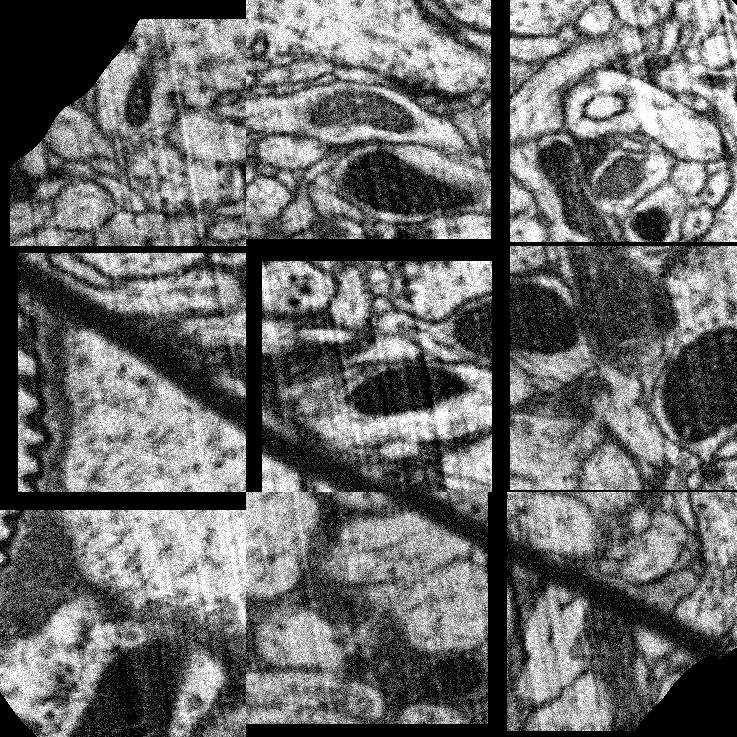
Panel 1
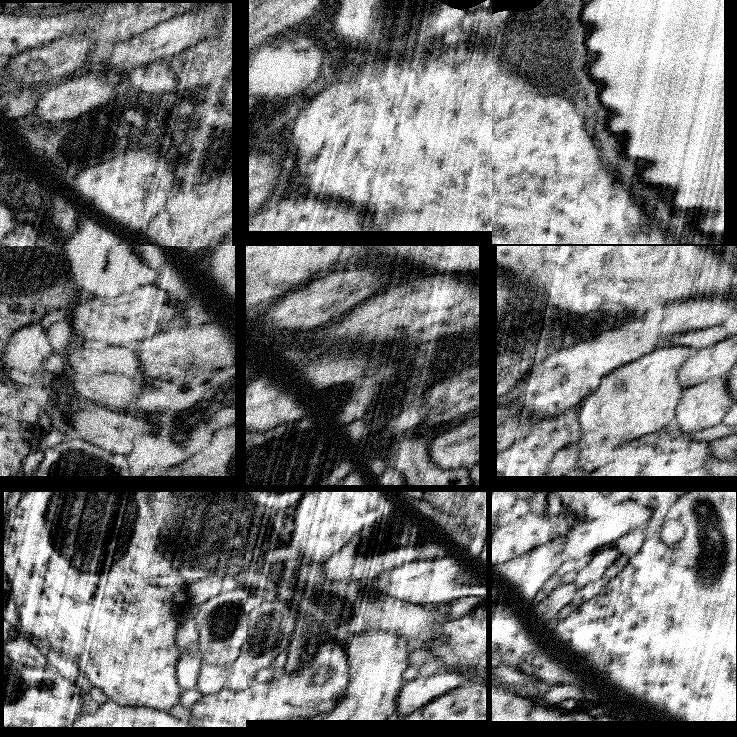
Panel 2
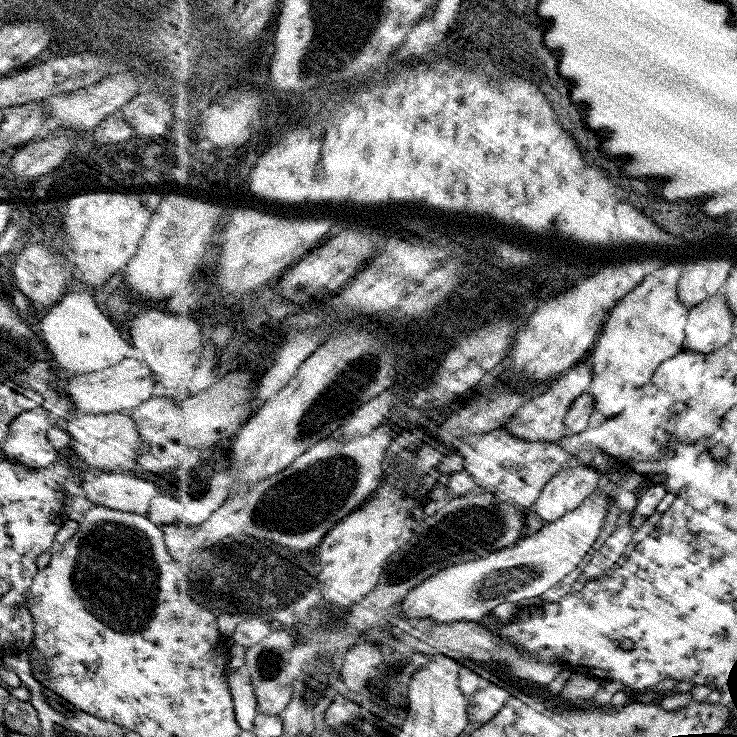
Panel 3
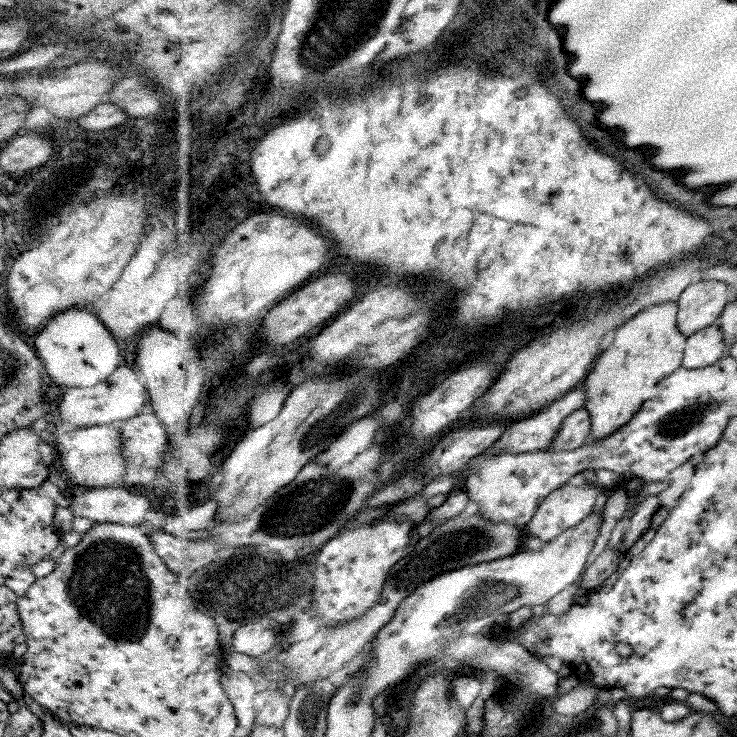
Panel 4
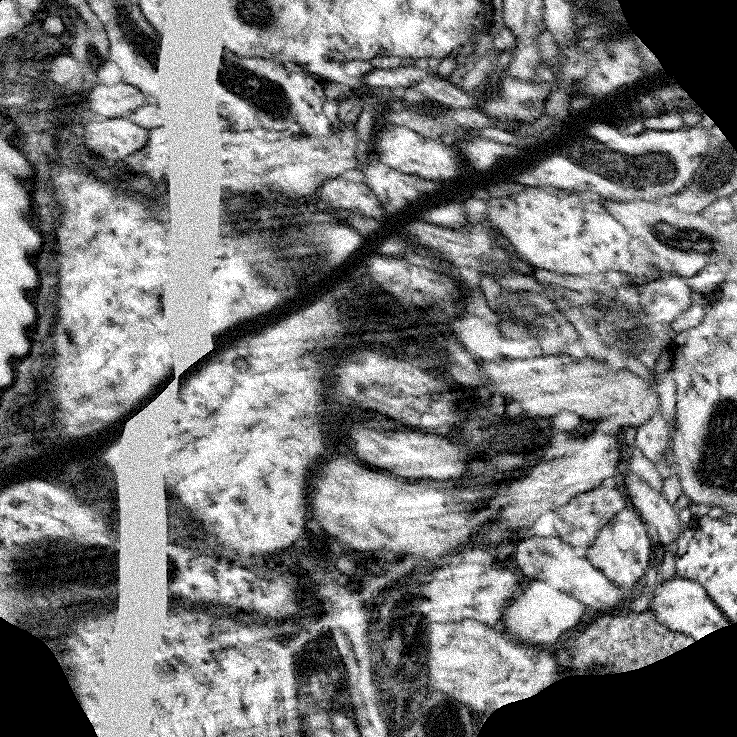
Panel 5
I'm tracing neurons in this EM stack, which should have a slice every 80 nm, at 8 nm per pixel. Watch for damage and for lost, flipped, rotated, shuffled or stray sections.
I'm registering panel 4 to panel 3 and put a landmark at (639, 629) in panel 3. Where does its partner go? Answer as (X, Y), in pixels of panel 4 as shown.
(638, 639)

